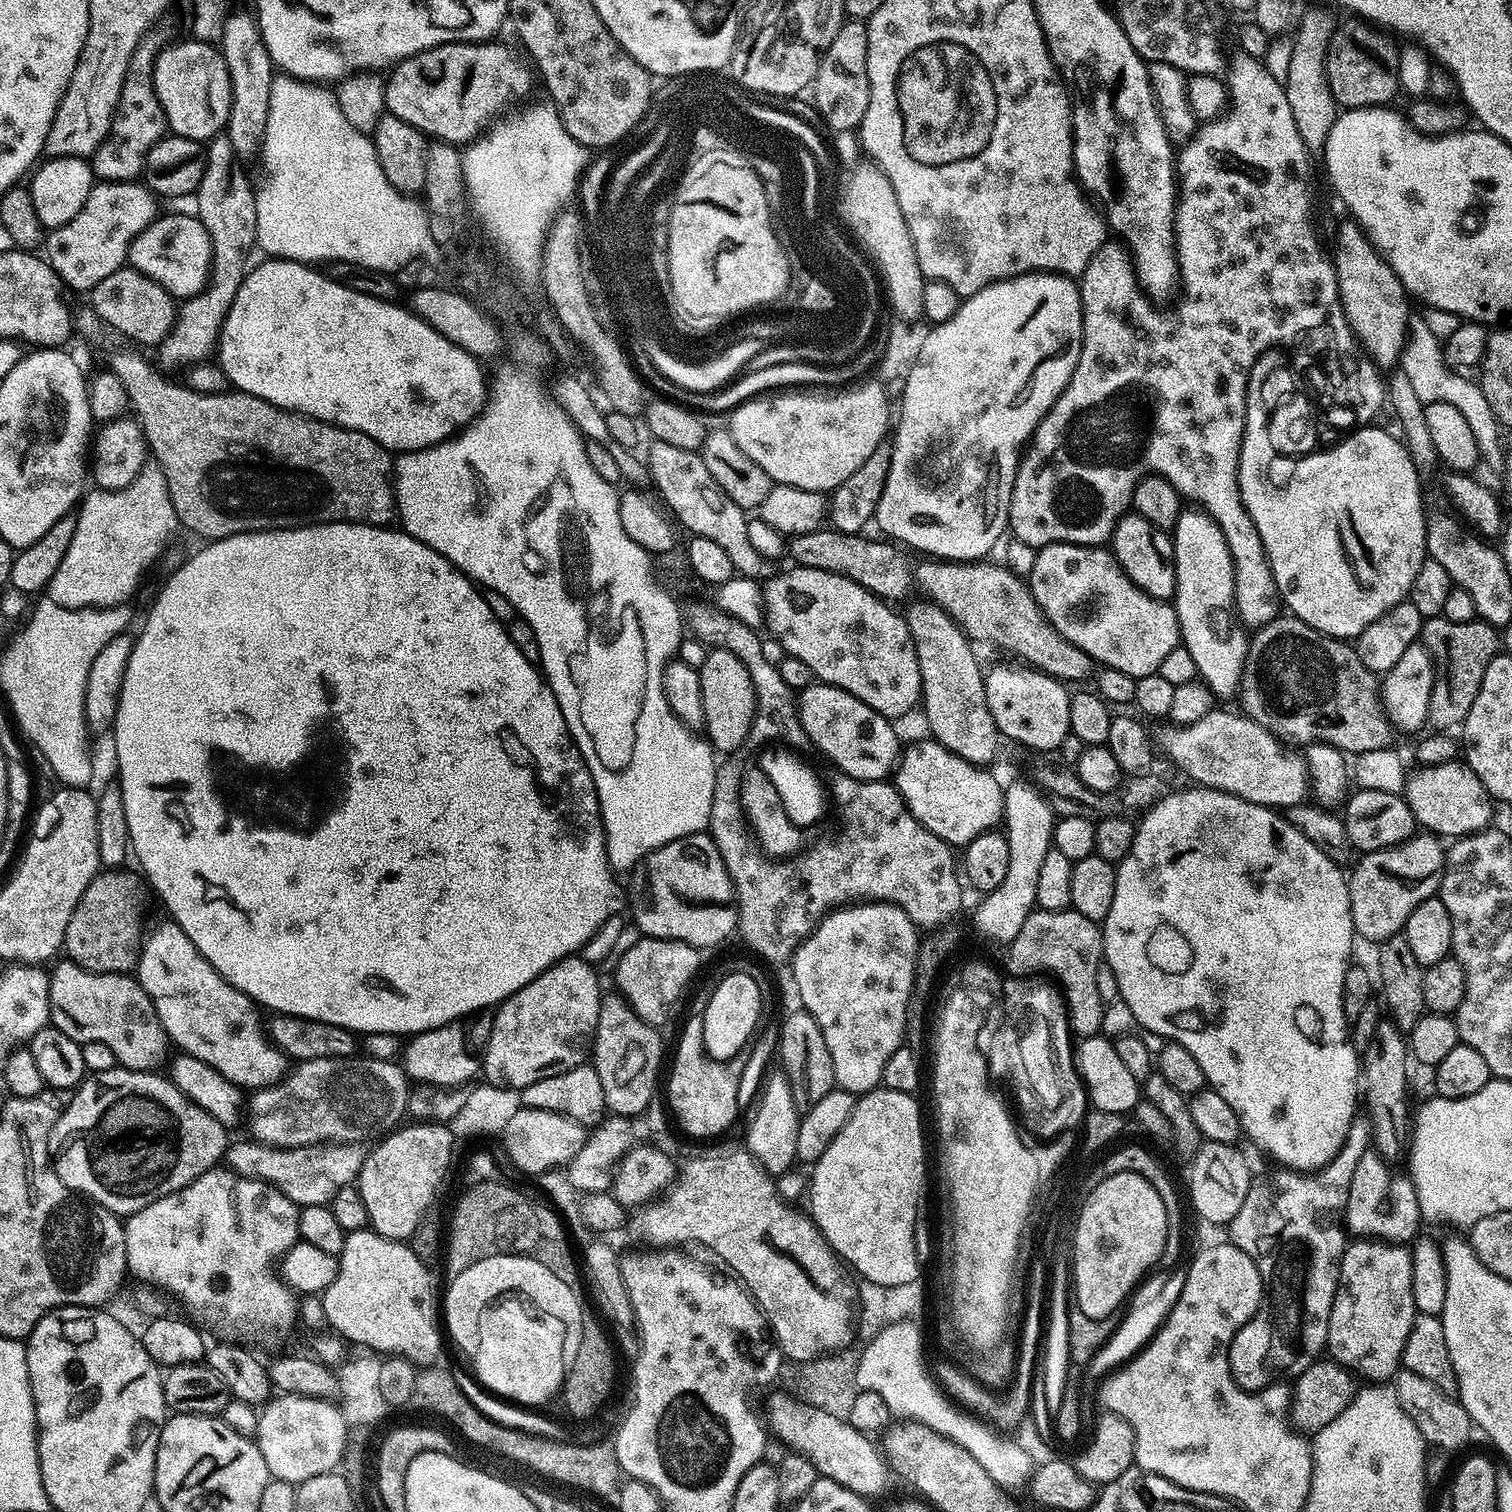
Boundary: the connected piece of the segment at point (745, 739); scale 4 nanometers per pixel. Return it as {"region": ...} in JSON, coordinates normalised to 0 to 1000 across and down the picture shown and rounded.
{"region":[[[471,429],[462,444],[464,451],[465,483],[467,489],[474,498],[487,497],[492,491],[495,491],[500,474],[500,460],[499,451],[496,451],[496,443],[493,443],[493,440],[491,440],[491,437],[485,435],[483,430]]]}

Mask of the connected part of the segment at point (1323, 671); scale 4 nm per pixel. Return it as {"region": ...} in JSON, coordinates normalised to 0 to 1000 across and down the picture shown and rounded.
{"region":[[[854,406],[845,407],[844,409],[830,416],[825,427],[825,435],[820,449],[819,464],[822,473],[840,483],[853,493],[864,493],[868,491],[881,492],[890,499],[899,499],[914,496],[921,491],[922,479],[916,470],[914,452],[911,445],[901,440],[896,428],[878,421]]]}

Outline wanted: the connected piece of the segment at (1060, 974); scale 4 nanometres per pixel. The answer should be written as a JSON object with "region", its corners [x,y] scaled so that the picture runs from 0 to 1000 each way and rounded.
{"region":[[[708,600],[703,601],[702,602],[692,602],[691,601],[685,601],[683,602],[680,606],[679,610],[676,610],[676,615],[673,615],[673,620],[671,620],[669,624],[666,625],[665,630],[667,630],[667,633],[665,634],[664,638],[667,640],[666,645],[669,647],[683,647],[686,644],[685,643],[694,643],[696,646],[699,646],[701,647],[700,653],[702,654],[703,661],[706,661],[706,669],[705,669],[705,677],[708,681],[708,685],[712,687],[716,687],[718,685],[726,685],[728,682],[729,679],[729,672],[731,666],[731,661],[728,659],[728,640],[729,643],[729,636],[730,635],[730,617],[729,616],[728,612],[724,608],[721,607],[716,607],[716,604],[710,603]]]}

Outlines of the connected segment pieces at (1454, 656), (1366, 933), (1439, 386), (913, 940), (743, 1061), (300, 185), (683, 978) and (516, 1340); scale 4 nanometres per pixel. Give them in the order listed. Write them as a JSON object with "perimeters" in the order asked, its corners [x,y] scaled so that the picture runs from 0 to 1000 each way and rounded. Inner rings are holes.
{"perimeters":[[[[945,407],[939,415],[939,423],[944,429],[950,438],[950,450],[946,462],[944,476],[946,481],[950,483],[960,483],[962,480],[968,479],[970,472],[972,472],[972,467],[975,467],[975,462],[978,462],[978,456],[980,456],[980,448],[983,446],[983,440],[993,431],[993,419],[991,415],[978,409],[972,411],[959,411],[954,407]]],[[[935,552],[926,558],[899,567],[894,579],[893,577],[891,580],[894,612],[899,621],[912,623],[927,618],[938,597],[952,591],[956,565],[956,559],[952,558],[953,554],[949,552]]],[[[935,208],[932,210],[931,220],[929,224],[925,241],[932,249],[936,260],[942,268],[958,266],[960,269],[964,269],[964,271],[969,274],[970,279],[972,280],[972,284],[975,286],[975,290],[978,291],[981,306],[982,308],[984,306],[985,311],[989,315],[994,314],[995,307],[995,296],[994,294],[992,295],[992,280],[987,274],[978,253],[967,249],[969,248],[960,245],[955,240],[954,226],[946,220],[946,216],[944,216],[941,208]]],[[[563,597],[548,603],[535,616],[522,633],[524,648],[529,658],[531,669],[534,669],[546,687],[549,702],[552,702],[553,719],[571,724],[583,719],[583,707],[591,694],[598,690],[599,664],[605,644],[607,624],[606,612],[593,598],[588,597]]],[[[456,671],[450,688],[447,690],[447,699],[444,701],[444,710],[442,712],[440,730],[444,737],[450,743],[449,748],[466,754],[468,751],[476,751],[490,737],[488,730],[488,717],[493,707],[495,694],[491,693],[482,701],[473,701],[468,698],[464,687],[465,671]],[[447,737],[447,738],[446,738]]],[[[183,52],[181,52],[180,56],[179,57],[179,73],[177,73],[177,77],[176,78],[176,85],[175,86],[175,92],[172,93],[172,97],[171,99],[171,104],[172,103],[172,108],[175,110],[175,117],[173,118],[172,122],[171,120],[169,122],[169,128],[169,128],[169,134],[170,134],[170,155],[169,155],[169,161],[171,164],[175,167],[174,168],[177,171],[182,171],[183,172],[197,172],[200,175],[206,175],[206,172],[228,172],[230,175],[235,175],[236,178],[243,179],[245,180],[259,180],[261,181],[264,179],[265,177],[267,175],[269,175],[271,172],[277,170],[278,167],[280,166],[280,164],[282,163],[283,161],[286,161],[287,157],[286,155],[286,152],[284,150],[284,143],[282,140],[280,137],[278,138],[274,134],[276,134],[274,132],[269,131],[267,128],[265,128],[261,126],[261,123],[258,123],[258,120],[255,118],[255,115],[253,115],[253,110],[250,107],[250,102],[249,101],[249,96],[247,95],[245,92],[243,89],[238,88],[233,85],[231,85],[230,81],[228,80],[228,79],[225,76],[225,71],[224,70],[224,67],[222,67],[222,62],[222,60],[218,60],[216,61],[216,58],[214,57],[208,57],[205,54],[200,54],[199,53],[194,53],[192,52]]],[[[426,619],[407,636],[407,655],[415,662],[422,673],[428,677],[437,679],[442,675],[444,663],[452,657],[452,653],[462,642],[463,632],[464,628],[457,627],[454,623]]],[[[341,872],[341,874],[337,876],[337,878],[333,880],[323,880],[320,877],[319,888],[316,888],[313,894],[315,897],[315,910],[325,921],[331,923],[337,923],[344,929],[360,929],[365,923],[366,924],[371,920],[374,907],[374,897],[370,894],[370,886],[360,886],[360,877],[362,874],[354,874],[352,872]]]]}

